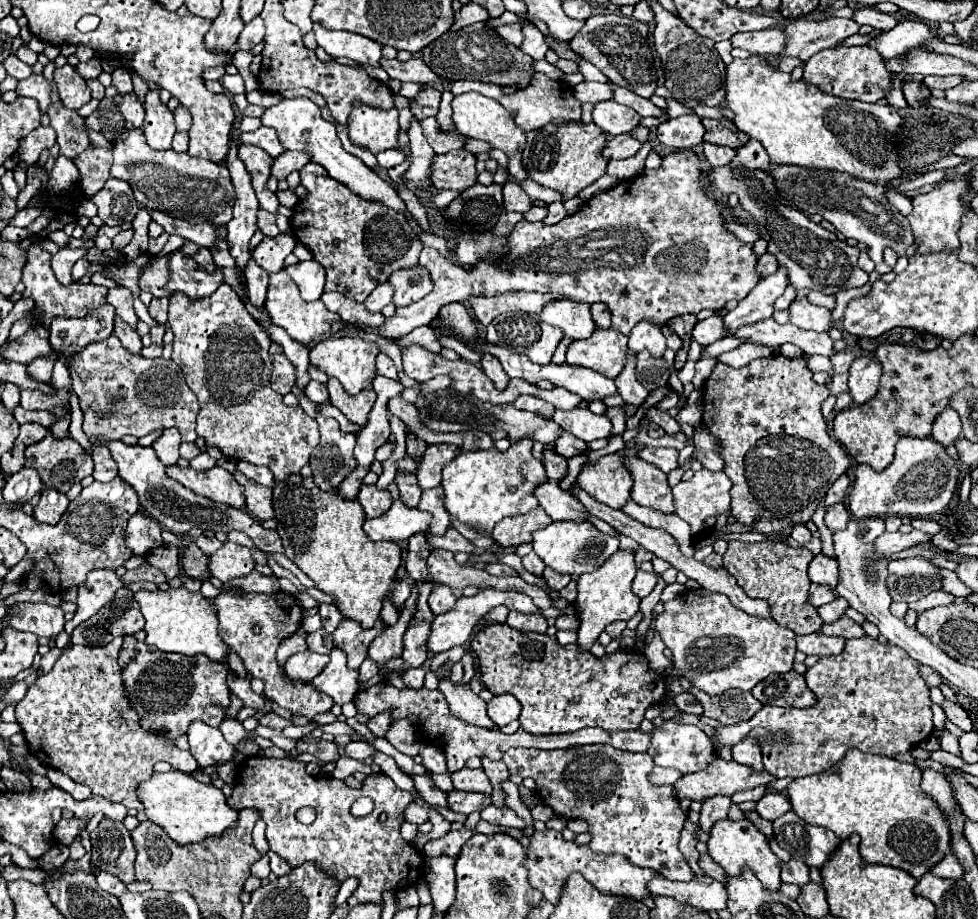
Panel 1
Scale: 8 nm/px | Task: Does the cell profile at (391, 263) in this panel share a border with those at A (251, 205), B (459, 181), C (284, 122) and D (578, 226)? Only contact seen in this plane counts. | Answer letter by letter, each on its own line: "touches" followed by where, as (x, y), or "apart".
A: apart
B: apart
C: touches (370, 199)
D: touches (419, 254)

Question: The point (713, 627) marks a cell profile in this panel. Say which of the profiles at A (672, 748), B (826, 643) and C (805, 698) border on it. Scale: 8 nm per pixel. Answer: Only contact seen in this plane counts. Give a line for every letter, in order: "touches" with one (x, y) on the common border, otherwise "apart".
A: apart
B: touches (795, 642)
C: touches (770, 675)

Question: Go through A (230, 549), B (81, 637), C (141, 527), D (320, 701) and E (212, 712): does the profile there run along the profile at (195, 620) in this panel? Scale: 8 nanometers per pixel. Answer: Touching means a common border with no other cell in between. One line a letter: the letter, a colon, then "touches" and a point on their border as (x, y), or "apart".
A: apart
B: touches (139, 610)
C: apart
D: touches (217, 626)
E: touches (182, 653)

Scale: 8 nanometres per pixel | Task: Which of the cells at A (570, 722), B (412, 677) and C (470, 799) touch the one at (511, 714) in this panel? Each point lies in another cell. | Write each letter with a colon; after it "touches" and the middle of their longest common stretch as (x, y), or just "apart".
A: touches (515, 699)
B: apart
C: apart

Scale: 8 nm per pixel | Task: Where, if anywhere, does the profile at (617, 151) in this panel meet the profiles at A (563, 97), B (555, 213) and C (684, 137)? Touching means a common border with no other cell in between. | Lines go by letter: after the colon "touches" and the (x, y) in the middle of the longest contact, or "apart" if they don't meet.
A: apart
B: apart
C: apart

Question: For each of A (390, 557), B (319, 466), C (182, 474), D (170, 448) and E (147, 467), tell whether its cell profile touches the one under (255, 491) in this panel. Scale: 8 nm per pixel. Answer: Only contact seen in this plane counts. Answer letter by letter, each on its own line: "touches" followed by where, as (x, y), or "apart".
A: touches (272, 503)
B: apart
C: touches (244, 496)
D: apart
E: touches (252, 515)

